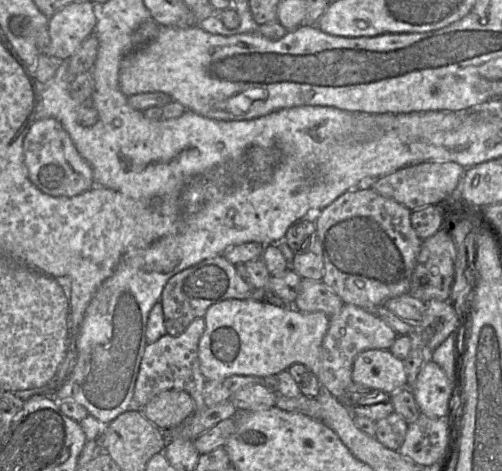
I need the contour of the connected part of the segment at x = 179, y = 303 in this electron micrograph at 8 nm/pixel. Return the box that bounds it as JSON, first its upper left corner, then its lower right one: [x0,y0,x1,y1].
[160,255,285,336]

